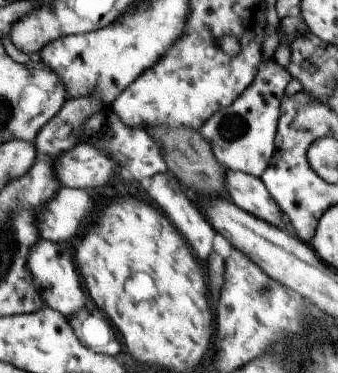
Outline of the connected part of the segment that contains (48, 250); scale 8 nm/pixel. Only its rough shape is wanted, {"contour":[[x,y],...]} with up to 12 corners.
{"contour":[[38,238],[27,267],[43,305],[66,321],[85,307],[75,261]]}

